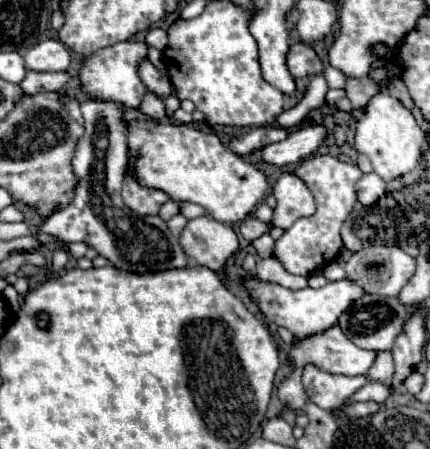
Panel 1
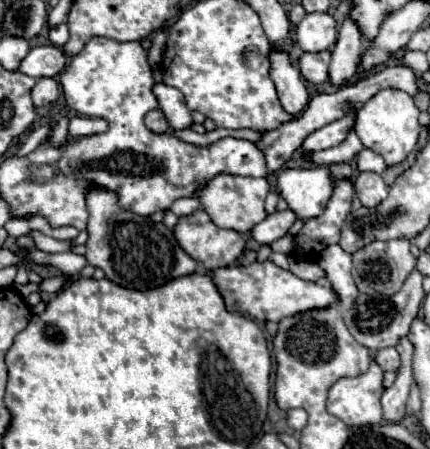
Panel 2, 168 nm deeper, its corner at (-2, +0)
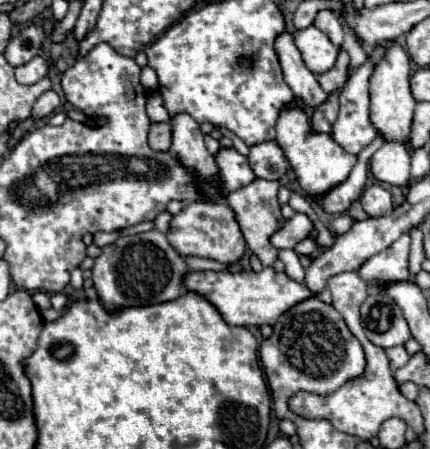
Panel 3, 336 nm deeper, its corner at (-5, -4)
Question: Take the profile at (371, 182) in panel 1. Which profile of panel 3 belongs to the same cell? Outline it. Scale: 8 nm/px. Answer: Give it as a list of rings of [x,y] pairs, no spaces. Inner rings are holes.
[[[380,184],[366,186],[360,196],[360,202],[362,202],[362,208],[368,216],[384,216],[384,214],[392,212],[390,192]]]

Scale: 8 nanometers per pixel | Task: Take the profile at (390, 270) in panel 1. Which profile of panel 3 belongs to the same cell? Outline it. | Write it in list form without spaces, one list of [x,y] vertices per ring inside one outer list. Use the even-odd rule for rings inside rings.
[[[402,234],[392,246],[368,258],[358,274],[368,284],[368,288],[382,290],[394,282],[408,280],[408,254],[410,254],[410,236]]]

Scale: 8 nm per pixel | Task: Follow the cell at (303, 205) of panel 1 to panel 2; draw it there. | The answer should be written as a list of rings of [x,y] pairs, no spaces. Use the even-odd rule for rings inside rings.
[[[329,168],[283,170],[279,174],[279,194],[301,220],[323,214],[333,196],[333,174]]]

